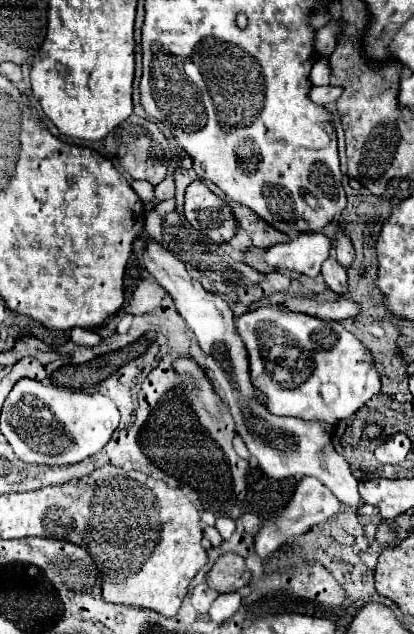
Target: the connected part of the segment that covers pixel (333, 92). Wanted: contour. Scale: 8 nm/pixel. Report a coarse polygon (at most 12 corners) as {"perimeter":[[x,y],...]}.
{"perimeter":[[314,86],[310,100],[320,106],[336,102],[342,94],[338,86]]}

